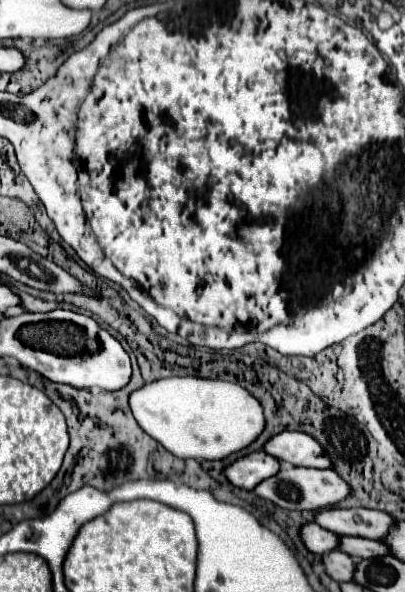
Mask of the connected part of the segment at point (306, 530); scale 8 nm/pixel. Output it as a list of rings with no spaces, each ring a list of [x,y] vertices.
[[[315,522],[313,524],[305,524],[301,528],[301,538],[303,538],[307,550],[313,552],[313,554],[319,554],[319,556],[339,548],[339,542],[341,542],[339,534],[335,534],[331,530],[325,530],[325,528],[317,526]]]

